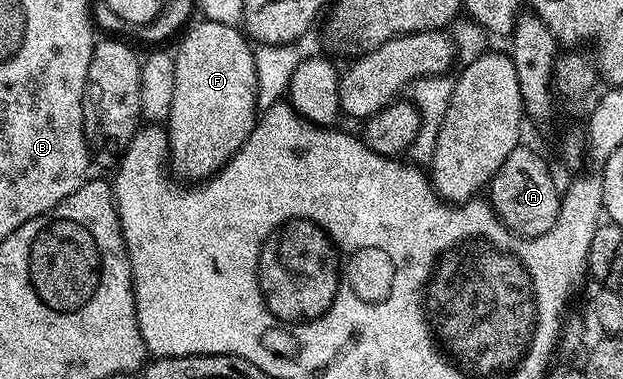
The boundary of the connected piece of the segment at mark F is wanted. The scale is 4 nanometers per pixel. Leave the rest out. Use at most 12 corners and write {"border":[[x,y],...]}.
{"border":[[185,28],[168,167],[205,181],[260,118],[251,40]]}

